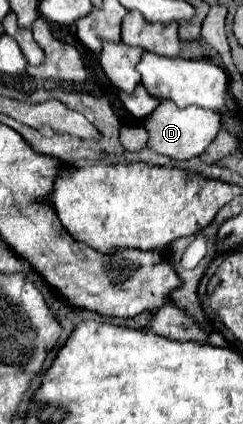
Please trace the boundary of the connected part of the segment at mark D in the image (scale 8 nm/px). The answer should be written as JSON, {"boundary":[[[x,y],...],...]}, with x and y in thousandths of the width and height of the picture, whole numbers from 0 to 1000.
{"boundary":[[[679,236],[597,283],[597,302],[621,316],[613,349],[630,349],[646,363],[695,368],[712,377],[786,377],[802,368],[827,368],[844,358],[844,349],[885,330],[885,321],[909,302],[909,269],[877,264],[877,259],[835,259],[811,250],[778,250],[778,255],[745,259],[712,241]]]}

